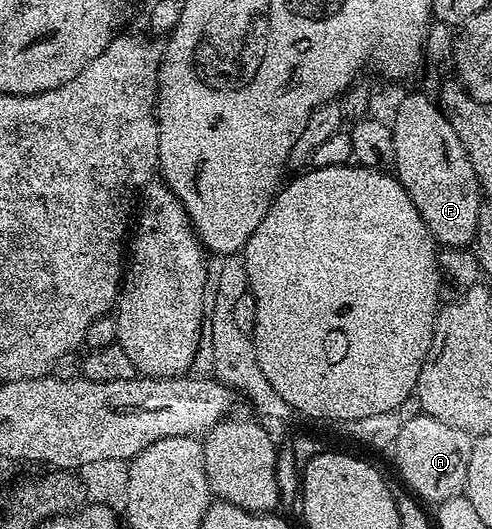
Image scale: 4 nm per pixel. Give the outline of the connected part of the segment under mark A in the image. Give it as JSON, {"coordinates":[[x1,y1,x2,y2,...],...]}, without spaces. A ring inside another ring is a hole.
{"coordinates":[[420,416,401,422,399,439,395,439,391,456,397,464,404,488,422,502,436,503,464,494,467,467,471,463,474,438,451,423,439,423,434,417]]}

